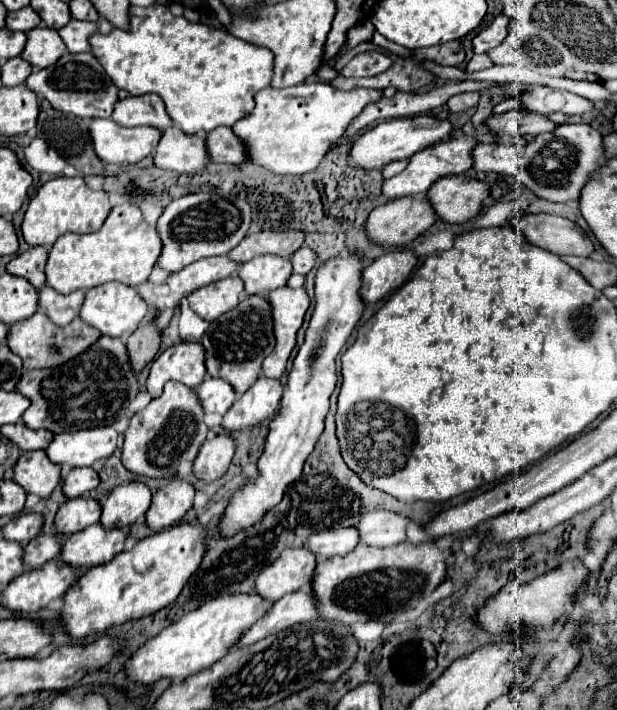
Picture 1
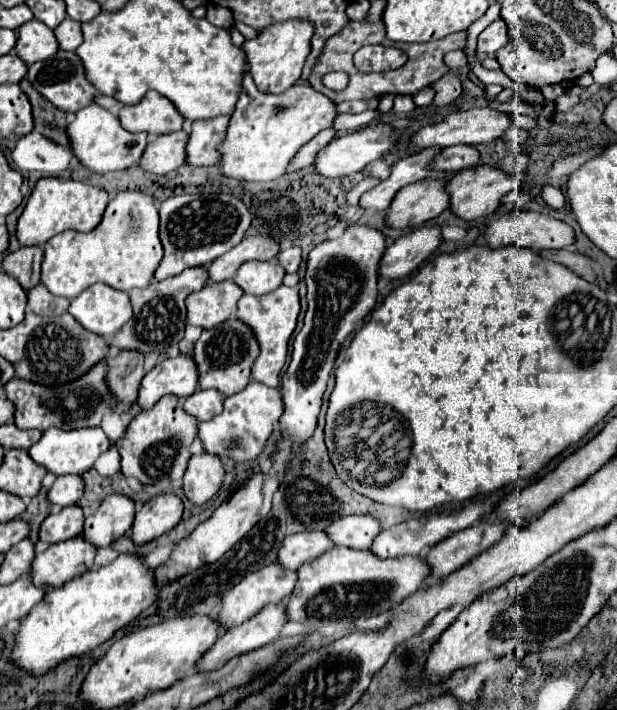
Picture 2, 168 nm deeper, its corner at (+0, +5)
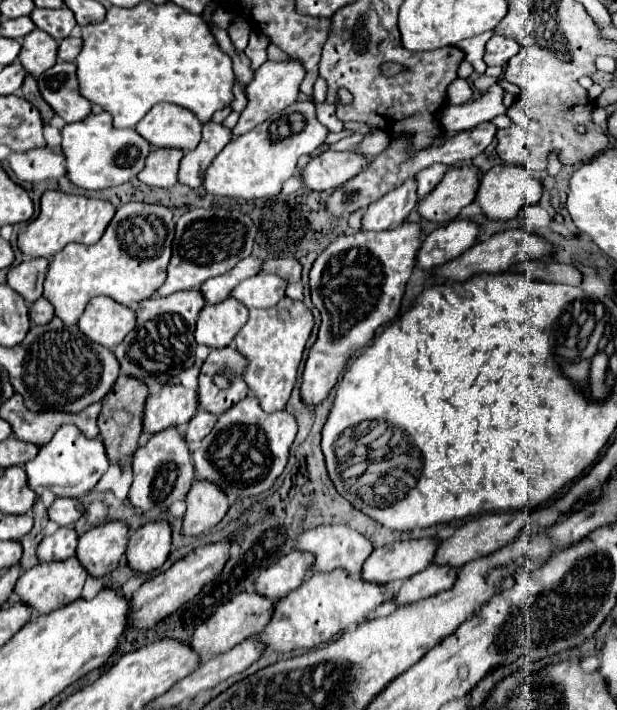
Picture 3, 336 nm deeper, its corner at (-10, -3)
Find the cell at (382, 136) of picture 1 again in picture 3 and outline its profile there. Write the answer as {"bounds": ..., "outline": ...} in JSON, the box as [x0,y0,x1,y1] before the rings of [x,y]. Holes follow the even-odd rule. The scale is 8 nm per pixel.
{"bounds":[302,151,370,191],"outline":[[[324,151],[320,155],[314,155],[312,161],[304,167],[302,179],[304,185],[314,191],[328,191],[342,187],[368,163],[370,159],[356,151]]]}

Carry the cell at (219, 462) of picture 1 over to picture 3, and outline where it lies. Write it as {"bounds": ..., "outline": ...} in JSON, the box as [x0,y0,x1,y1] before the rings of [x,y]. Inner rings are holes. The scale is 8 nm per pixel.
{"bounds":[184,481,228,535],"outline":[[[194,481],[190,493],[186,495],[184,527],[186,535],[198,535],[214,527],[228,511],[226,493],[212,481]]]}

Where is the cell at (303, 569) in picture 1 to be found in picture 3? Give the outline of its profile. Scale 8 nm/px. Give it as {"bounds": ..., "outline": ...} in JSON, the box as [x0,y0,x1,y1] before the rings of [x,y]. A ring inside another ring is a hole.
{"bounds":[192,591,278,655],"outline":[[[242,591],[242,593],[234,595],[234,599],[230,599],[230,603],[224,603],[222,607],[218,607],[218,611],[214,611],[212,617],[202,623],[202,627],[196,627],[194,637],[192,637],[192,647],[200,655],[218,655],[218,653],[230,651],[240,641],[262,633],[262,629],[270,623],[276,603],[278,603],[278,599],[270,599],[260,593]]]}

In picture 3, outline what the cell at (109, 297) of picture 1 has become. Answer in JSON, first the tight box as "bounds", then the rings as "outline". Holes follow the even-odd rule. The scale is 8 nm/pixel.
{"bounds":[78,297,136,349],"outline":[[[94,297],[78,319],[82,333],[108,349],[114,349],[124,335],[134,329],[134,325],[136,313],[110,297]]]}

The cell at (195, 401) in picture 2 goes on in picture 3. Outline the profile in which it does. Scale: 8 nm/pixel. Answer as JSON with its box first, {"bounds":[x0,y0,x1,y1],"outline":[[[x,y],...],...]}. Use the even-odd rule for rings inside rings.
{"bounds":[184,411,218,443],"outline":[[[198,411],[190,421],[188,425],[184,427],[184,437],[188,443],[198,443],[202,437],[206,437],[212,427],[216,425],[218,421],[218,415],[210,415],[208,411]]]}

